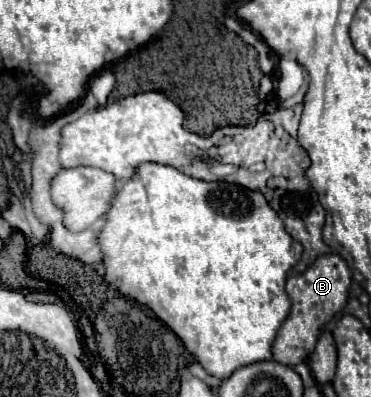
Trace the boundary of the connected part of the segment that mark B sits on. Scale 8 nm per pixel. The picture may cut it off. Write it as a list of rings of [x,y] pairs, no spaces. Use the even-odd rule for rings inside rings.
[[[324,254],[304,274],[288,278],[286,292],[292,300],[292,308],[272,344],[274,362],[294,368],[296,364],[308,360],[308,356],[314,352],[322,326],[344,310],[350,294],[350,282],[352,282],[350,270],[338,254]]]

